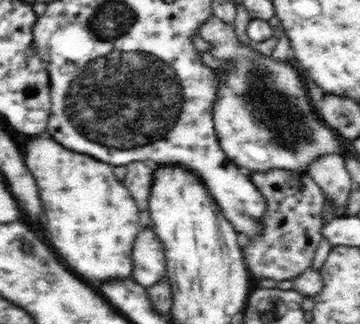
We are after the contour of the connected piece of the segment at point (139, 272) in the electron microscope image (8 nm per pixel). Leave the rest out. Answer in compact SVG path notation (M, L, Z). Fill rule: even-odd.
M153 228L141 229L133 244L131 279L150 288L167 276L165 250Z

